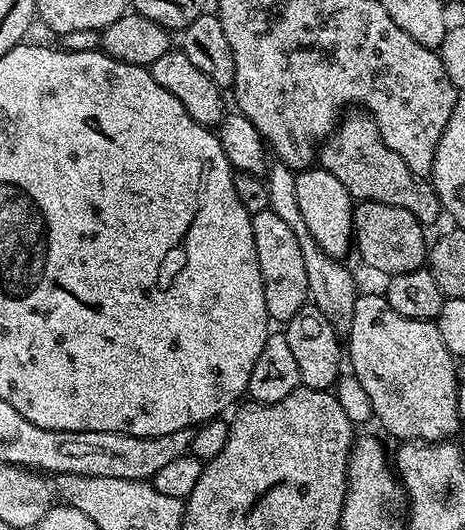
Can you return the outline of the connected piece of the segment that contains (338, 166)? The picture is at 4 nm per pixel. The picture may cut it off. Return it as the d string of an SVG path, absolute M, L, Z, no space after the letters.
M367 112L345 113L338 123L338 129L332 137L321 145L318 151L318 162L323 170L330 172L342 183L342 188L356 202L377 202L394 204L394 208L406 208L426 228L432 228L442 218L440 197L432 187L431 181L419 178L382 140L378 124Z

